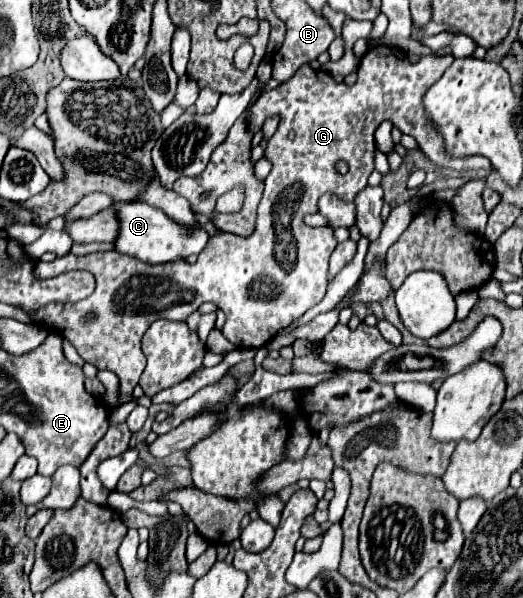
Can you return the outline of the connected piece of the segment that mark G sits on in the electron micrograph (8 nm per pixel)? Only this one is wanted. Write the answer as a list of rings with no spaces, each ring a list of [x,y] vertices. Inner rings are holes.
[[[376,46],[368,50],[368,56],[360,60],[360,72],[358,80],[352,88],[338,84],[328,72],[314,70],[310,64],[304,64],[298,68],[298,72],[284,84],[280,84],[274,90],[262,92],[256,102],[248,108],[248,128],[253,133],[260,132],[266,118],[280,116],[278,130],[268,142],[266,158],[272,162],[272,172],[266,178],[264,196],[258,206],[258,224],[256,230],[250,236],[236,236],[236,234],[218,234],[212,236],[208,242],[208,248],[204,248],[198,254],[198,260],[194,265],[189,265],[186,260],[166,262],[166,264],[144,264],[140,260],[134,260],[130,256],[118,254],[116,250],[110,252],[94,252],[86,256],[74,256],[66,254],[62,258],[56,258],[52,262],[36,262],[36,276],[38,278],[52,278],[60,272],[70,270],[88,270],[96,276],[96,290],[92,296],[88,296],[82,302],[76,304],[48,304],[40,310],[26,312],[32,320],[32,324],[38,324],[40,328],[48,332],[56,332],[64,336],[84,358],[84,362],[94,364],[98,370],[110,370],[120,378],[120,394],[122,402],[132,400],[132,390],[140,380],[140,374],[144,370],[144,354],[140,350],[140,338],[146,332],[148,324],[152,324],[158,318],[170,318],[174,322],[184,320],[184,306],[200,306],[202,302],[212,302],[220,306],[226,314],[226,324],[222,328],[222,334],[238,348],[258,348],[266,344],[280,328],[288,326],[296,318],[300,318],[308,308],[316,306],[324,294],[326,294],[326,270],[328,270],[328,256],[332,254],[332,248],[336,248],[336,240],[332,230],[324,228],[310,228],[302,224],[302,216],[308,212],[317,212],[318,198],[322,194],[333,193],[346,202],[352,202],[356,192],[366,186],[366,180],[370,172],[374,170],[374,130],[384,120],[392,120],[394,126],[398,126],[404,134],[410,134],[420,144],[420,150],[438,166],[452,168],[452,170],[492,170],[492,164],[484,156],[444,156],[444,142],[440,136],[432,136],[428,132],[428,116],[424,116],[422,108],[422,92],[428,88],[428,84],[436,82],[444,70],[454,62],[452,54],[444,56],[422,56],[418,62],[408,62],[404,52],[398,52],[398,48],[388,46]],[[344,160],[348,164],[348,172],[340,174],[336,170],[336,162]],[[94,312],[96,318],[92,322],[84,322],[84,314]]]

